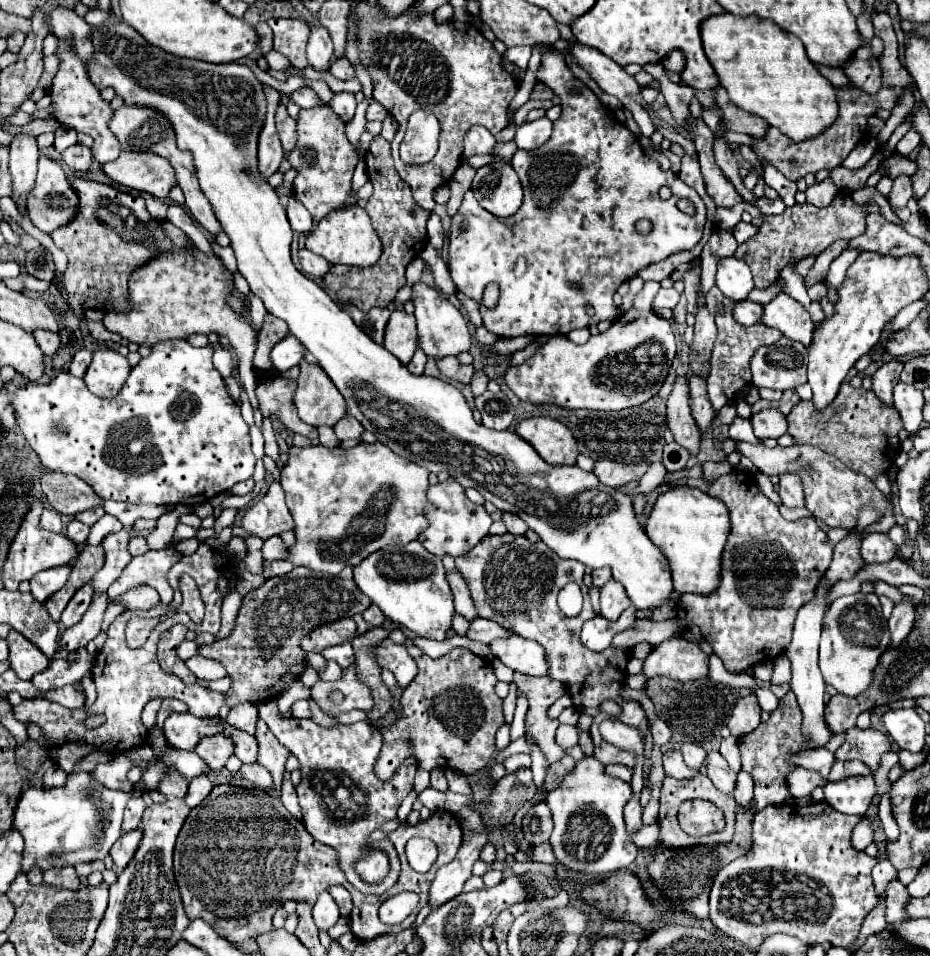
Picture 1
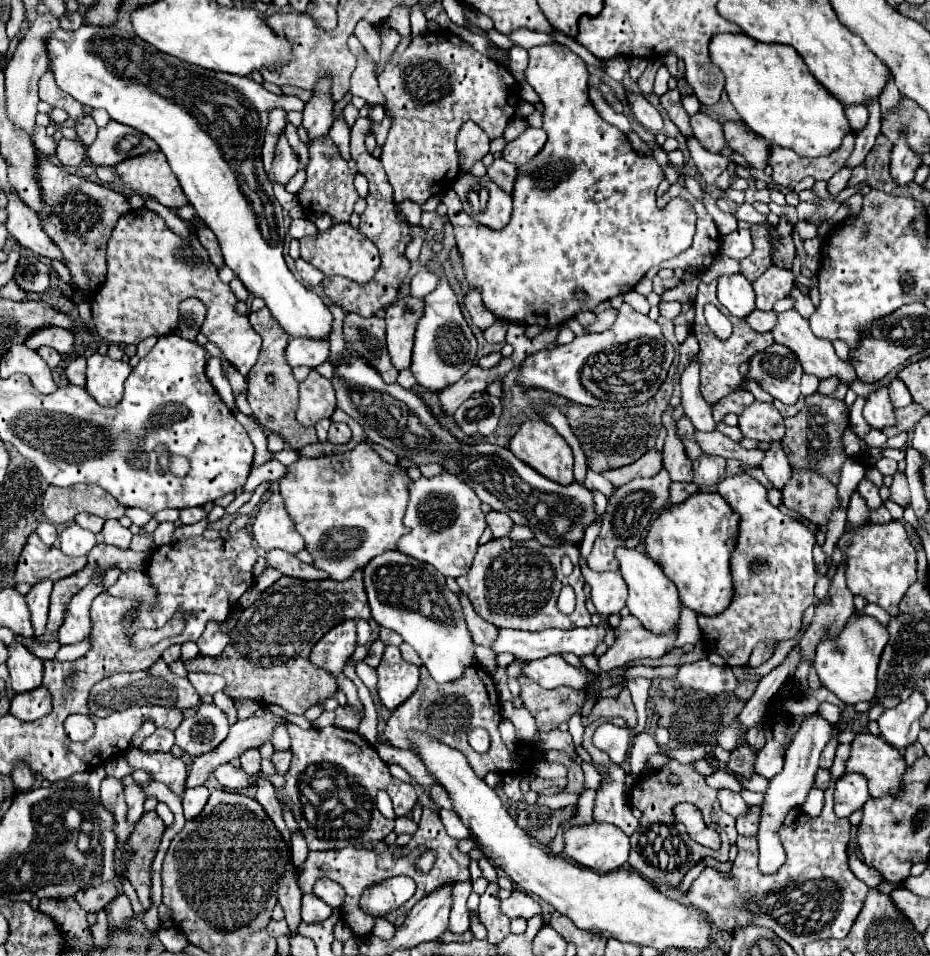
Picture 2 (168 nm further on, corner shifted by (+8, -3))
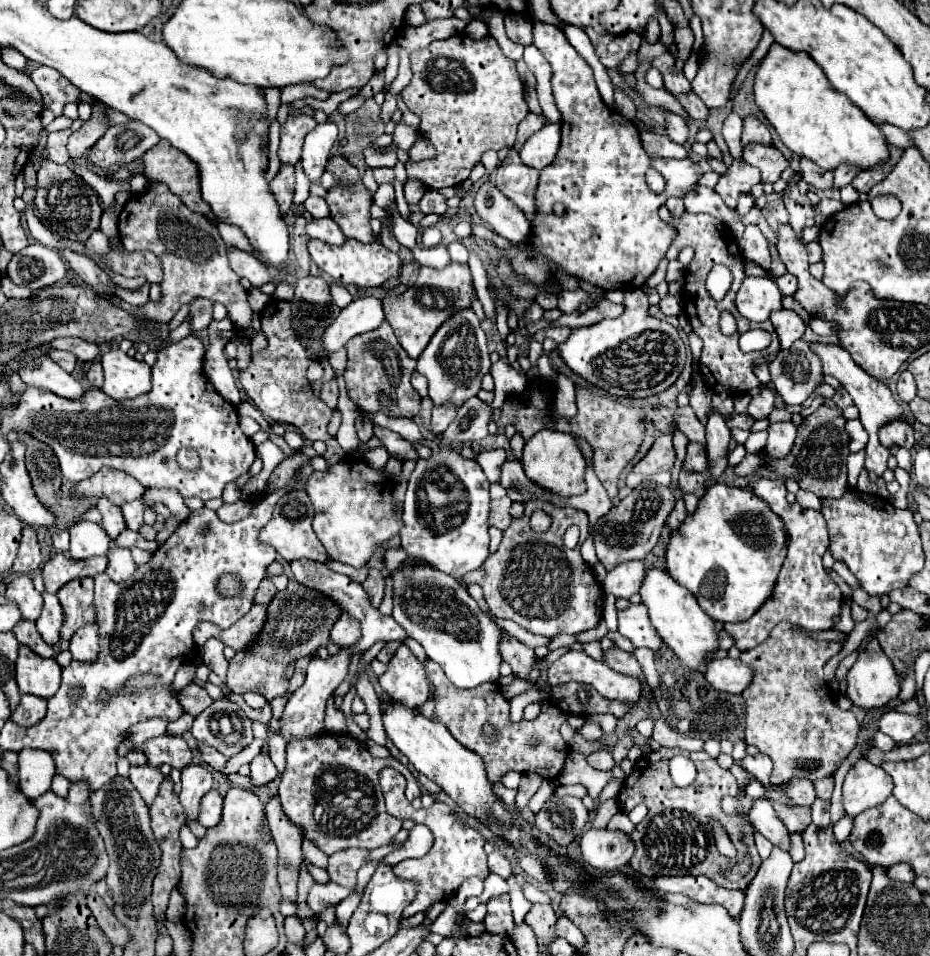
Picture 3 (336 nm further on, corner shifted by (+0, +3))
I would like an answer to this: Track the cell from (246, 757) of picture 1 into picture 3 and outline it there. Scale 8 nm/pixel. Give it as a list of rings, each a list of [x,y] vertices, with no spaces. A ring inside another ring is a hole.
[[[260,752],[252,762],[250,762],[250,776],[252,776],[252,784],[254,786],[262,786],[268,784],[270,780],[274,780],[278,776],[278,770],[274,766],[274,762],[270,760],[270,756],[266,752]]]

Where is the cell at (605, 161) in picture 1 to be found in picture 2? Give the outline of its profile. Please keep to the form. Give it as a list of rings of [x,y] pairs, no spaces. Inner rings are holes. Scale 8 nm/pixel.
[[[540,44],[528,50],[530,54],[530,64],[526,70],[526,82],[536,90],[536,94],[540,96],[540,102],[544,104],[543,126],[542,128],[548,134],[548,142],[542,148],[540,154],[536,154],[528,164],[518,168],[518,178],[514,182],[514,212],[512,212],[512,220],[508,222],[506,228],[502,230],[490,230],[490,228],[482,228],[482,224],[476,224],[464,210],[462,204],[456,196],[454,190],[448,190],[446,194],[440,196],[440,200],[448,206],[448,220],[454,226],[454,238],[456,238],[456,246],[458,252],[462,256],[462,264],[466,270],[466,280],[470,284],[470,288],[480,288],[482,296],[484,296],[484,306],[488,310],[492,310],[498,318],[504,318],[508,322],[522,322],[522,324],[538,324],[542,328],[558,328],[564,320],[576,316],[580,310],[592,310],[594,306],[598,306],[604,300],[610,300],[618,294],[626,294],[630,292],[642,278],[644,274],[652,268],[658,266],[664,260],[670,260],[674,256],[678,256],[680,252],[684,252],[686,248],[690,248],[692,244],[692,236],[694,236],[694,224],[696,224],[696,214],[694,210],[682,202],[682,200],[672,200],[664,210],[660,210],[656,206],[656,188],[658,184],[664,180],[664,170],[662,166],[652,158],[652,156],[644,156],[644,154],[636,154],[626,138],[624,132],[620,132],[616,126],[604,122],[600,118],[600,114],[594,110],[590,98],[588,98],[588,70],[586,64],[580,56],[576,56],[572,50],[568,50],[566,46],[560,44]],[[576,290],[582,290],[586,294],[586,300],[578,300],[574,298]]]

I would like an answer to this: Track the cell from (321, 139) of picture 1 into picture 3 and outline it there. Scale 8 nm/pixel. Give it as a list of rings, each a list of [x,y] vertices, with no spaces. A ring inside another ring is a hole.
[[[330,156],[328,158],[328,164],[326,164],[326,170],[332,172],[332,176],[336,180],[342,180],[346,184],[336,184],[328,190],[326,194],[326,202],[330,206],[330,216],[338,222],[338,226],[342,228],[344,236],[348,238],[356,238],[360,242],[372,242],[372,230],[368,226],[368,220],[370,220],[370,204],[372,204],[372,194],[370,190],[366,190],[366,186],[362,184],[362,178],[360,178],[360,170],[356,166],[352,166],[348,162],[348,158],[344,156]]]

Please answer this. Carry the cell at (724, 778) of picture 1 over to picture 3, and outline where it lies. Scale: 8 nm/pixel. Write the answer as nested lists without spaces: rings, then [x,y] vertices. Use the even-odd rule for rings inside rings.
[[[758,798],[754,800],[750,812],[748,812],[748,818],[752,822],[752,826],[762,832],[772,844],[788,850],[790,848],[790,838],[788,838],[788,830],[786,826],[782,824],[782,820],[776,816],[774,808],[772,808],[772,802],[766,800],[766,798]]]

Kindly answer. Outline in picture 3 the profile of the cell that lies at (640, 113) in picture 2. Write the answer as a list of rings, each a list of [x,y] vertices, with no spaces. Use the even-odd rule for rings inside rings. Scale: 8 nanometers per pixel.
[[[666,112],[666,134],[672,142],[684,144],[688,140],[688,124],[678,114]]]

